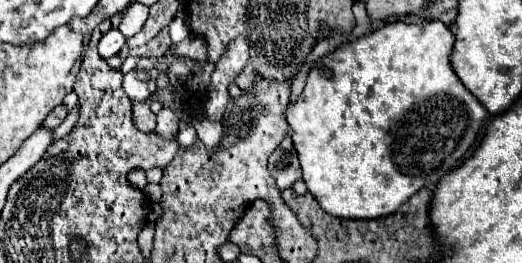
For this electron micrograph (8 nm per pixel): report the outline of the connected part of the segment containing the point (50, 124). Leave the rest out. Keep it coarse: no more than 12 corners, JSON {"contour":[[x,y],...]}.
{"contour":[[59,105],[43,121],[43,127],[55,129],[65,121],[67,109]]}

